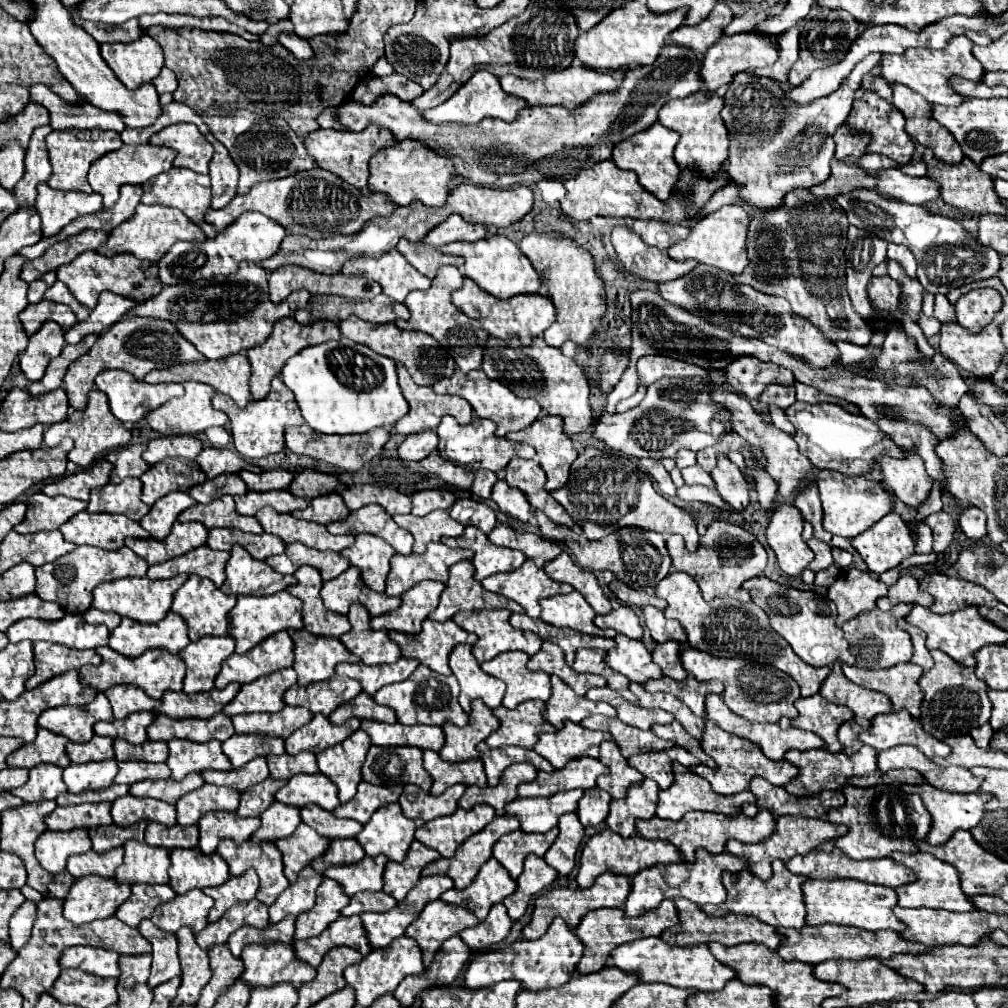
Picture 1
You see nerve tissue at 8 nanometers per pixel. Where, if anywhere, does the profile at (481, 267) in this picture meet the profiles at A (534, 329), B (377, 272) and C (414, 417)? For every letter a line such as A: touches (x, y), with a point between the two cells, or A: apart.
A: touches (494, 295)
B: apart
C: apart

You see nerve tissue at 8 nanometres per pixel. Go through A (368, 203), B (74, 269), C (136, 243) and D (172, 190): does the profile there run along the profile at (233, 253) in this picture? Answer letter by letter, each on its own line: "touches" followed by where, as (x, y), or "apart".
A: touches (260, 213)
B: touches (158, 274)
C: touches (177, 241)
D: touches (213, 237)

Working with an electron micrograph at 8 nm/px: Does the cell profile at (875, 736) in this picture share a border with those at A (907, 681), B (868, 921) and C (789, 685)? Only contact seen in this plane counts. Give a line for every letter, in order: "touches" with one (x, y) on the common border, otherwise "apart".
A: touches (908, 711)
B: apart
C: apart

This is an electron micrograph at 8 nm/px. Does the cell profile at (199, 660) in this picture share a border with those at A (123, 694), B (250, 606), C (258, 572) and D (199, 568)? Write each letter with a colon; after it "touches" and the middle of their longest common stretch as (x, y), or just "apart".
A: apart
B: touches (234, 641)
C: apart
D: apart

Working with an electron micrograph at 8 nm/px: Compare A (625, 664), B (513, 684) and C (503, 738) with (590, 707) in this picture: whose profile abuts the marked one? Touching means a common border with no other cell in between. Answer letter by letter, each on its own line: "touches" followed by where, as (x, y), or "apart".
A: apart
B: touches (551, 687)
C: touches (546, 718)

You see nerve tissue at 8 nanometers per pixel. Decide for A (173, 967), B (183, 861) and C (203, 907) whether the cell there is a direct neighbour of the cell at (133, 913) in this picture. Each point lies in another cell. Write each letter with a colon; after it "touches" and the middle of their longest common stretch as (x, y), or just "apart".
A: touches (142, 920)
B: touches (172, 888)
C: touches (161, 903)

